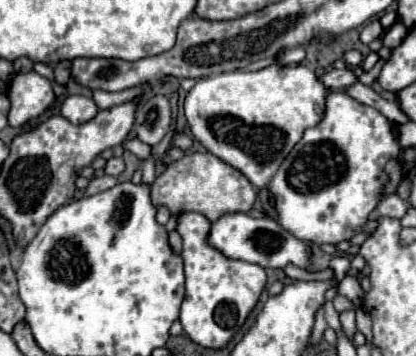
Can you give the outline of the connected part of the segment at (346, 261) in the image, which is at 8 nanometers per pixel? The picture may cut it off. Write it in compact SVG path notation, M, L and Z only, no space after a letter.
M346 254L334 256L334 258L330 260L330 266L334 268L334 276L336 276L336 280L340 282L340 280L346 276L346 270L350 268L350 258L348 258Z

